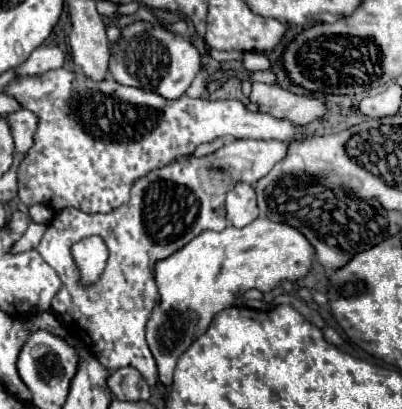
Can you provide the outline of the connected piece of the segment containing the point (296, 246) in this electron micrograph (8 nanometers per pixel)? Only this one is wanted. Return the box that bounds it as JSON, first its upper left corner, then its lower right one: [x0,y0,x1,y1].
[147,217,315,387]

